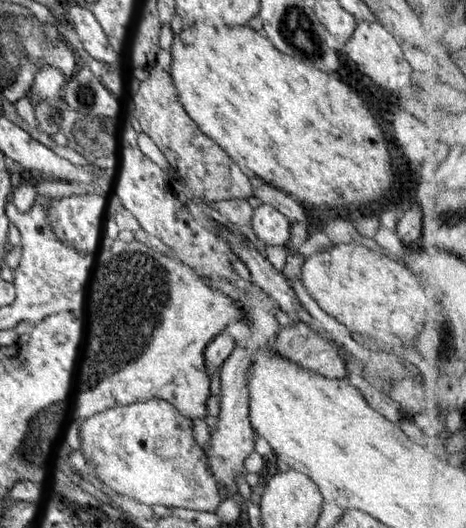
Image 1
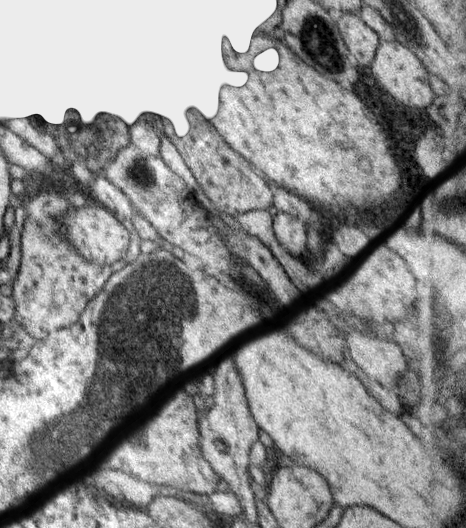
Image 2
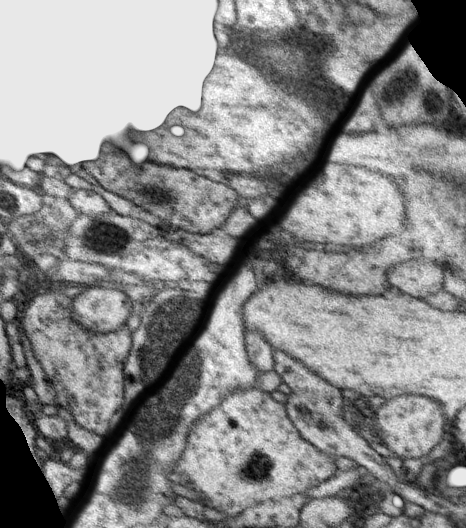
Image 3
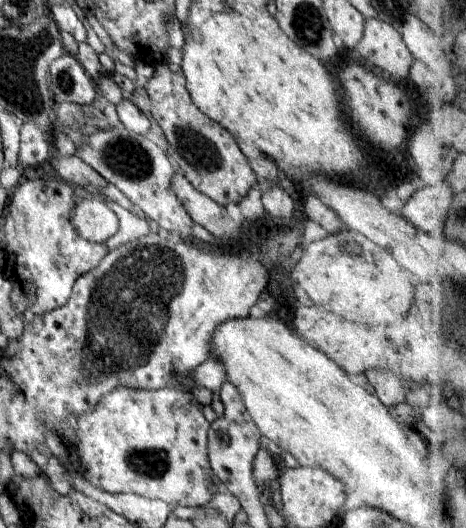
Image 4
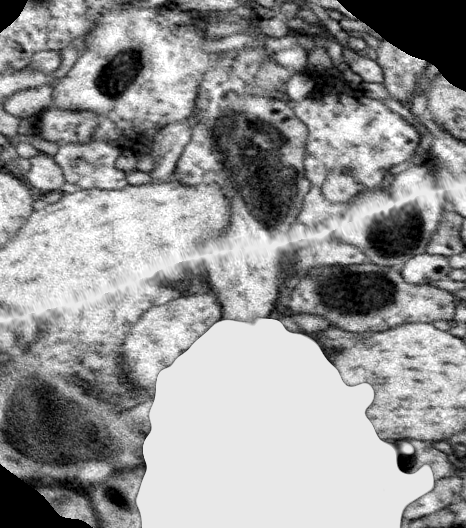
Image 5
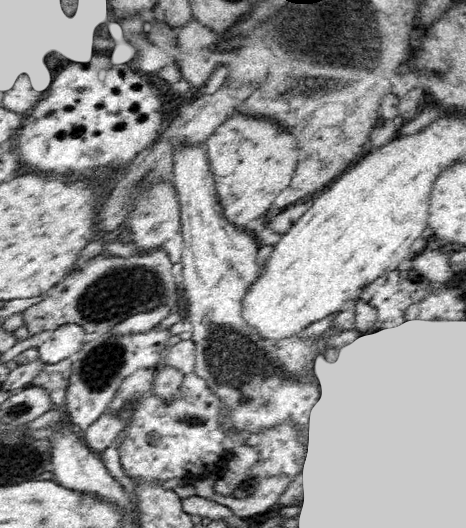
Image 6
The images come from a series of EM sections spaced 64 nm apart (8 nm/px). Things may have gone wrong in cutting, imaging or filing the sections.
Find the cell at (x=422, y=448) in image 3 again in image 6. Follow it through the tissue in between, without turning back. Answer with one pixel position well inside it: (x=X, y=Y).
(x=457, y=213)

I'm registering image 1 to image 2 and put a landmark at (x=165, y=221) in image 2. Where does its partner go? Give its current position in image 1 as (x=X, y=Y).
(x=142, y=208)

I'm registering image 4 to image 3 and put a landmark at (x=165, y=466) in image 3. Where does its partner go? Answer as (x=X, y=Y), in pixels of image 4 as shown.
(x=77, y=416)

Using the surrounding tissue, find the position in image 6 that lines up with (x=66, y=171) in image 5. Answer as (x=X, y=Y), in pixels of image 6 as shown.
(x=419, y=275)

